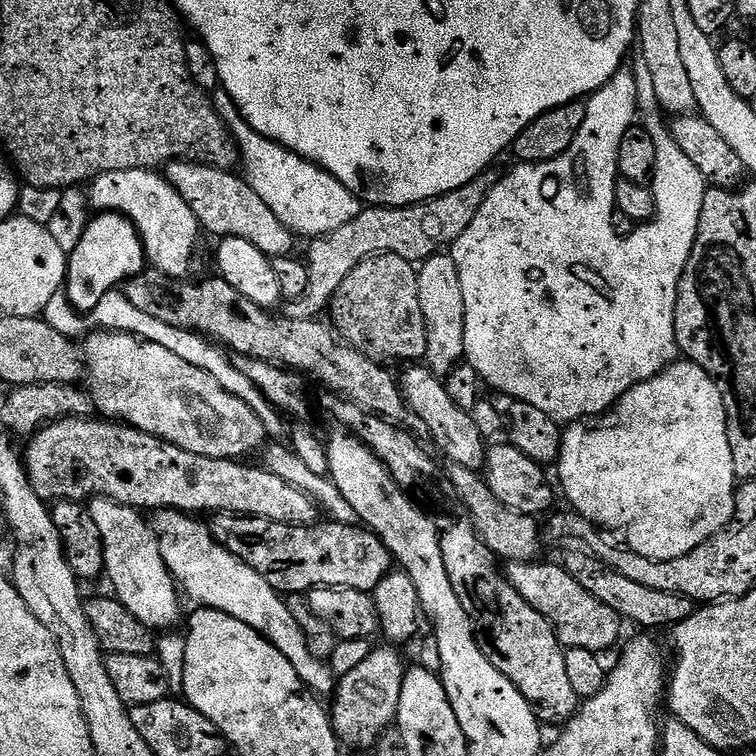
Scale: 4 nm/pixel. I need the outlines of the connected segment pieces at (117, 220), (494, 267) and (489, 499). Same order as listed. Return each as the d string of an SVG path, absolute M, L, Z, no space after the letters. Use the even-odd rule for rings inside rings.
M99 213L90 221L78 246L69 253L67 278L64 293L73 309L80 314L90 313L98 306L105 295L123 285L125 280L145 271L147 256L144 244L136 228L120 213Z
M635 49L632 59L634 77L627 70L618 71L614 74L614 78L610 78L610 82L606 82L606 86L602 86L597 92L587 97L586 122L582 122L582 130L578 130L574 142L570 142L570 150L566 150L558 158L541 164L517 163L515 165L517 168L509 176L501 175L499 182L488 191L486 202L482 202L482 210L474 214L474 222L470 222L467 230L450 246L452 261L454 266L458 266L458 279L462 281L462 302L466 302L466 338L464 339L466 363L474 366L474 370L478 370L481 381L487 387L489 384L490 387L497 388L495 390L497 393L512 396L515 400L522 402L530 402L530 406L542 410L542 414L546 414L561 426L575 424L578 420L586 420L593 416L603 416L605 412L615 408L621 398L634 386L654 378L663 368L677 363L678 360L674 330L678 286L698 234L706 181L704 175L699 172L698 166L694 166L694 162L690 162L690 158L682 154L682 148L678 146L671 134L642 52ZM636 104L640 126L654 138L655 174L652 175L650 187L655 198L655 214L651 220L641 223L628 236L619 236L612 225L618 179L616 159L618 146L622 146L622 134L626 134L626 130L633 127L635 120L632 119L636 116Z
M449 463L447 467L446 479L452 483L452 491L468 511L468 516L476 527L476 533L483 538L484 545L491 550L493 556L508 564L531 564L539 561L544 544L540 541L537 517L518 514L510 510L510 506L502 506L502 502L494 498L488 481L477 469L454 463Z

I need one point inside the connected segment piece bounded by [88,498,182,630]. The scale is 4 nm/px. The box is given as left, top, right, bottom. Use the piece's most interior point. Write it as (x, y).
(133, 563)

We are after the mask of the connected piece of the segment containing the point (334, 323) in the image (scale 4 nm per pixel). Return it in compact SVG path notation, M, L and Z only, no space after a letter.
M398 254L367 256L361 264L354 266L354 270L346 274L346 282L342 282L342 286L338 286L338 290L332 295L330 305L330 324L340 339L359 350L366 349L369 356L384 362L423 361L426 354L426 318L422 318L422 302L418 302L417 271L417 265L413 261L398 258Z

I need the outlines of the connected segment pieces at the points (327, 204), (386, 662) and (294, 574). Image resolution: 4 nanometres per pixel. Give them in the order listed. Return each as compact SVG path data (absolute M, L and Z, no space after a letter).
M223 90L217 91L212 96L212 104L227 124L236 147L240 150L244 179L248 181L254 194L258 194L258 198L262 198L262 202L266 202L266 206L274 210L282 226L289 228L297 237L315 238L334 234L334 230L358 218L362 210L361 200L350 190L346 190L346 186L342 186L342 182L334 178L334 174L311 164L278 142L267 140L262 134L258 134L254 126L245 122L244 115L240 113L230 94Z
M392 646L373 647L371 654L350 674L339 677L336 691L331 697L330 715L332 729L345 749L371 749L383 732L393 727L398 710L398 698L402 694L402 682L406 663Z
M216 514L210 520L217 542L258 570L275 592L308 594L314 588L349 588L370 594L393 571L394 561L375 532L352 524L283 524L235 514Z

